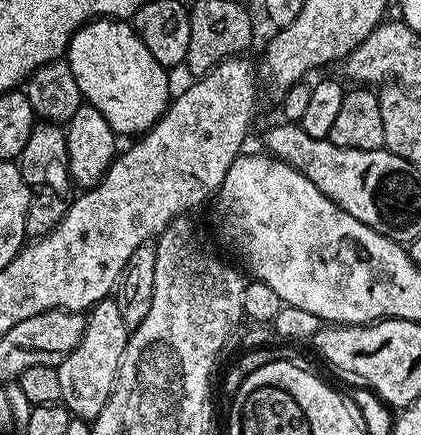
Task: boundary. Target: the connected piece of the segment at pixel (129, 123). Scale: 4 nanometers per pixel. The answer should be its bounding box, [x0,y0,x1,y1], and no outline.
[65,17,173,135]

